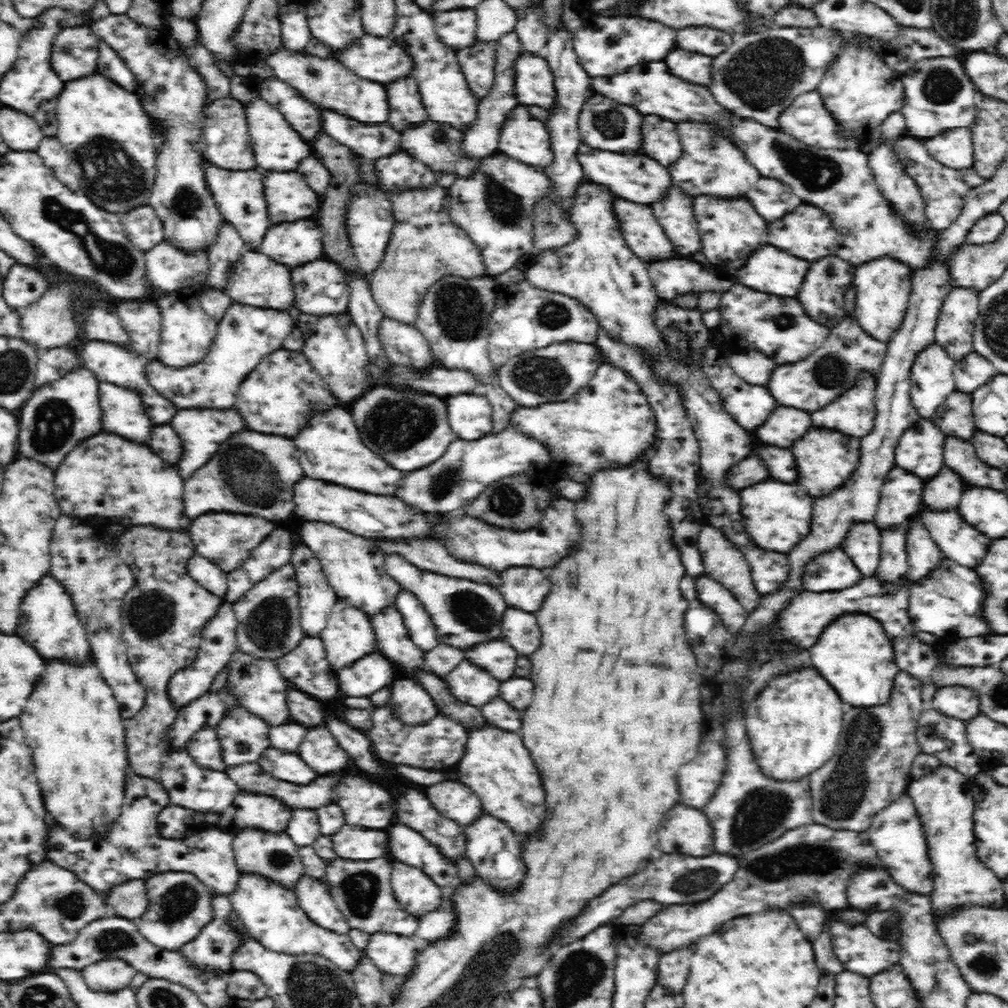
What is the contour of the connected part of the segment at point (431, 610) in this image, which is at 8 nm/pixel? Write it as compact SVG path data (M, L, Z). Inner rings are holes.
M396 554L385 557L384 569L388 576L400 583L402 589L414 593L418 597L436 625L442 642L464 650L478 642L488 642L488 640L500 638L500 624L507 606L498 587L487 584L487 582L452 578L429 570L422 570Z

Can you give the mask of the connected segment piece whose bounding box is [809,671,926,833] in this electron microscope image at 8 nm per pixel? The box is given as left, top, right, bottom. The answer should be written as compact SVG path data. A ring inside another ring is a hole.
M904 671L896 673L892 682L892 693L884 705L856 706L856 710L846 708L844 714L844 730L840 736L840 746L836 748L836 754L832 760L828 760L816 774L810 778L812 788L812 800L814 800L814 823L828 826L834 830L850 830L856 833L864 833L870 826L872 816L878 814L886 806L899 799L907 786L912 781L912 760L921 752L917 741L916 726L923 714L926 704L922 698L922 685L916 677L912 677Z

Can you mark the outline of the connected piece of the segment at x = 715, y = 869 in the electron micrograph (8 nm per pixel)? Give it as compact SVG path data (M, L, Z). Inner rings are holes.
M662 854L656 862L648 864L646 870L632 876L626 884L610 886L600 898L596 898L596 902L588 906L588 914L584 914L584 918L580 918L576 926L572 926L572 934L568 934L568 942L572 942L572 938L584 938L588 930L596 930L596 926L612 918L618 918L622 910L636 904L638 900L652 898L656 902L668 905L688 904L688 902L700 902L704 898L710 898L712 894L716 894L716 890L720 890L722 884L728 884L732 880L732 874L739 867L738 862L738 857L726 854L712 854L704 858L680 858L680 854Z

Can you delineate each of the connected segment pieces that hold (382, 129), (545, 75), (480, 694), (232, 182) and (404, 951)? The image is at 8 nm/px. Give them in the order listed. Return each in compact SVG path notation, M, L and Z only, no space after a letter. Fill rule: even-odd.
M328 108L320 110L322 128L340 144L349 146L360 157L378 160L400 148L400 134L392 130L386 122L384 126L356 126L350 118L342 114L328 114Z
M518 52L514 58L514 95L520 105L552 108L555 78L543 53Z
M466 660L460 662L460 666L456 666L456 670L448 674L446 684L454 698L476 708L494 700L498 696L498 686L500 686L500 682L492 678L486 670Z
M203 162L204 178L206 178L208 189L211 190L212 198L216 207L222 215L222 220L234 226L245 243L246 252L258 251L262 245L264 235L269 230L268 210L266 210L266 199L262 190L262 174L260 169L231 171L218 169L212 163Z
M376 931L369 935L365 954L380 973L392 975L399 982L412 974L417 944L413 937Z

